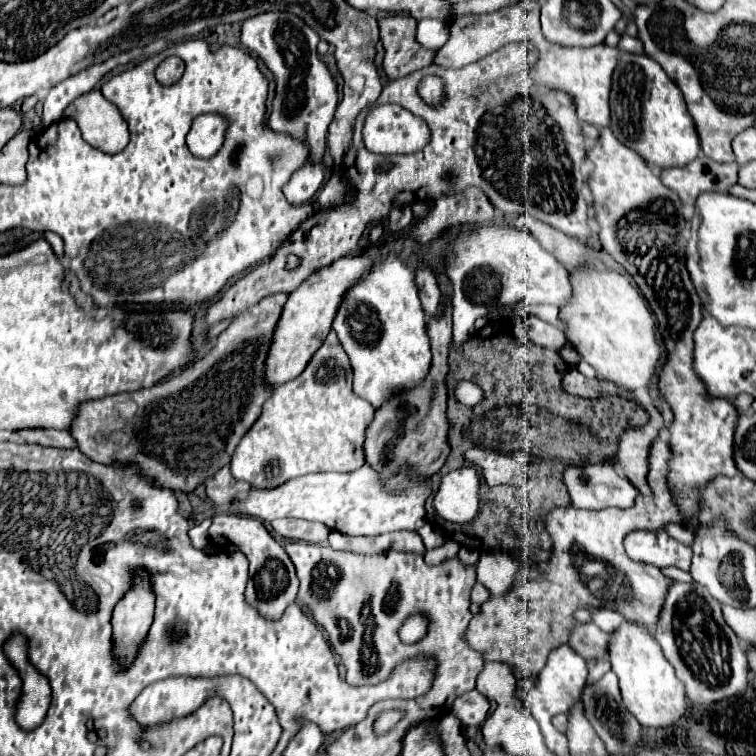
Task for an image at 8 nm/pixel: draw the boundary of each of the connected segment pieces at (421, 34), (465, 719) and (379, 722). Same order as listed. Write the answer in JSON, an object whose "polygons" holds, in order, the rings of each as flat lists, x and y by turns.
{"polygons":[[[419,20,417,22,417,32,415,38,421,46,425,46,427,50,439,50,447,40,449,40,449,28,445,22,441,20]],[[471,690,463,696,459,696,451,708,451,712,465,724,465,726,481,726,487,718,489,700,479,694,477,690]],[[387,710,387,712,381,712,379,718,375,720,375,734,385,734,389,730,393,730,393,726,405,716,403,710]]]}

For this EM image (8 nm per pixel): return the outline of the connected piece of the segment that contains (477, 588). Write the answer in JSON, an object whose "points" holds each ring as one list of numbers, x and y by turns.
{"points":[[476,582,471,591,470,601,472,603,481,605,483,604,483,602,487,601,489,597,489,591,485,587,483,587,481,583]]}

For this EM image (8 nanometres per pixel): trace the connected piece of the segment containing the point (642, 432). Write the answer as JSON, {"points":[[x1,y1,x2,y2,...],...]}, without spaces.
{"points":[[651,406,651,420,643,428,627,430,619,440,619,452,617,452,617,464,625,470,625,476,635,484,635,488,649,496,653,494,651,486,647,484,647,472,649,472,649,446,653,444,653,438,657,438,659,430,665,428,663,418,655,406]]}

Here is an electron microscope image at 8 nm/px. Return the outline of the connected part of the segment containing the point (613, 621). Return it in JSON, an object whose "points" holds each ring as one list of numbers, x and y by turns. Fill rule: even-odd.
{"points":[[595,608,595,610,591,610,591,614,593,614,593,622,609,634,615,632,619,628,619,624,623,622,623,616,617,614,615,610,609,610,609,608]]}

